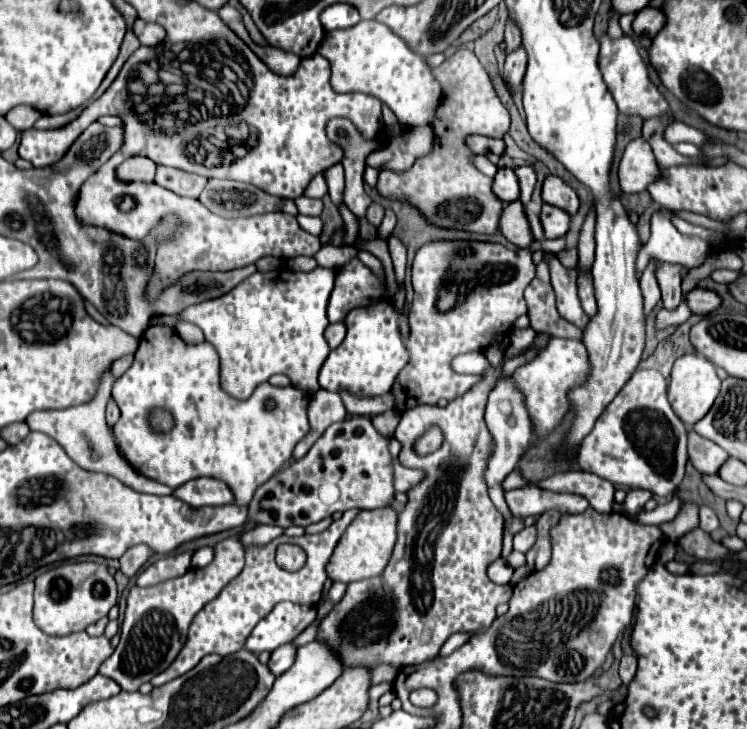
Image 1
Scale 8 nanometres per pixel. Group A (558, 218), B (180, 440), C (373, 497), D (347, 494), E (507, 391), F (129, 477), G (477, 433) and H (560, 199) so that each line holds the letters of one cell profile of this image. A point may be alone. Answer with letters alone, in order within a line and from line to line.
A
B
C D
E
F
G
H

